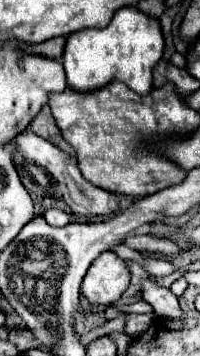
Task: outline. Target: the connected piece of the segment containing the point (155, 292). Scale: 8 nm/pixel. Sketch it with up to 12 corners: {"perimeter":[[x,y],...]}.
{"perimeter":[[152,279],[142,283],[142,299],[164,319],[182,319],[178,297]]}

